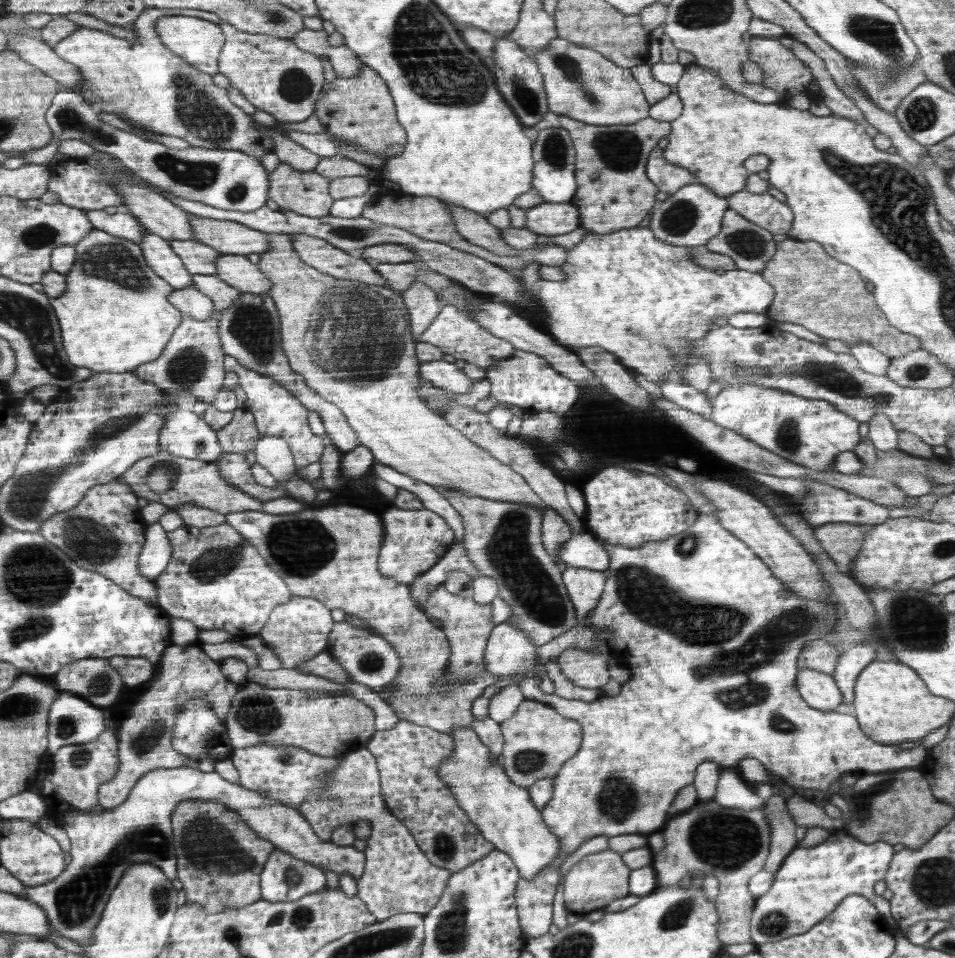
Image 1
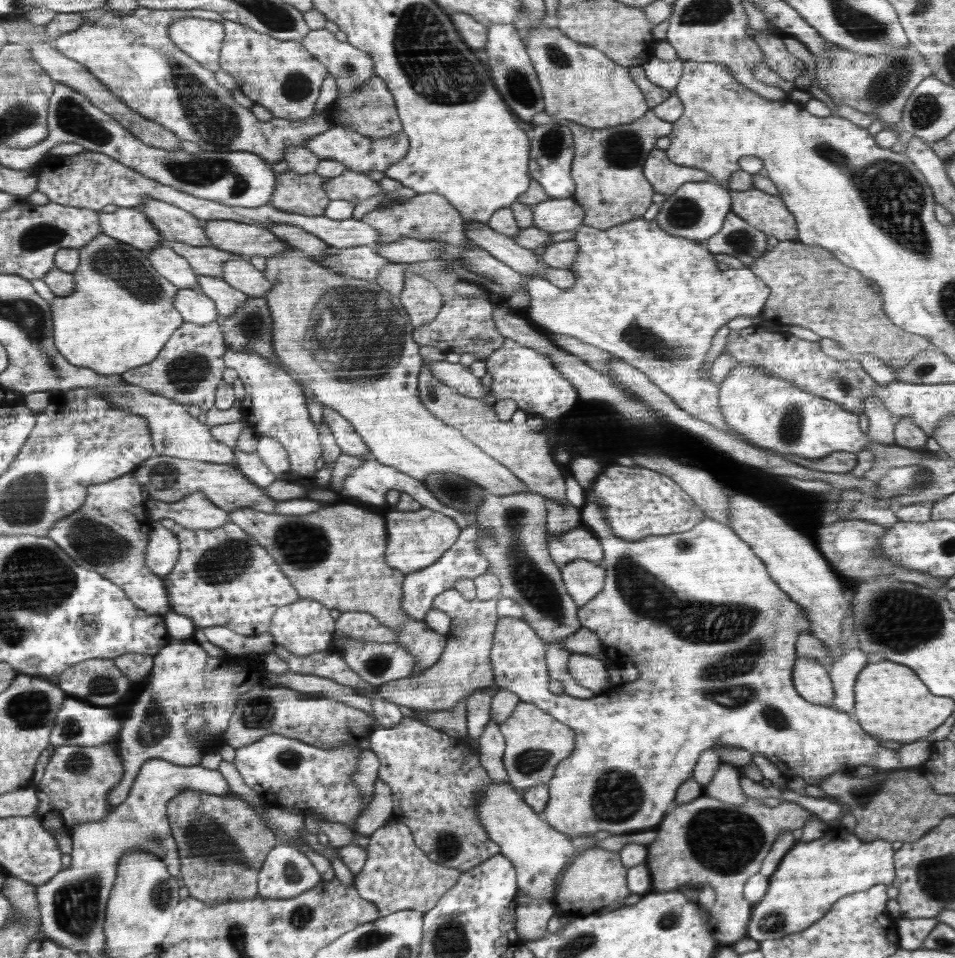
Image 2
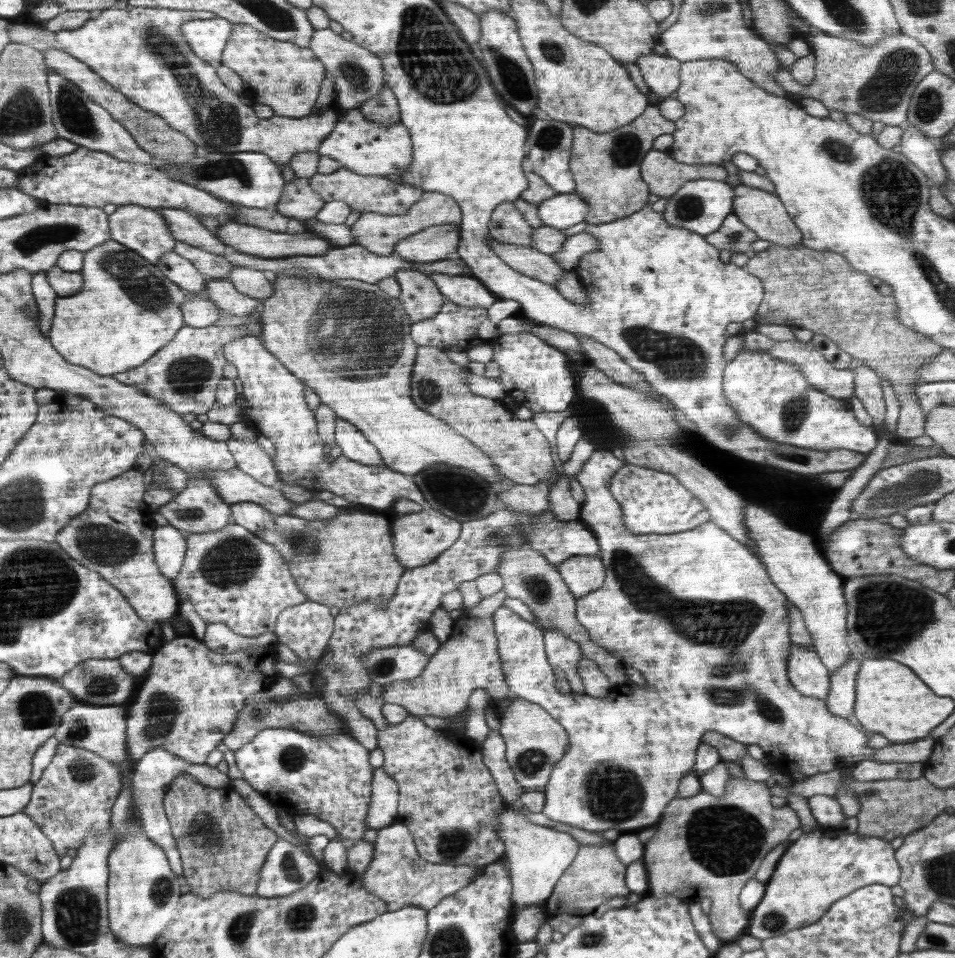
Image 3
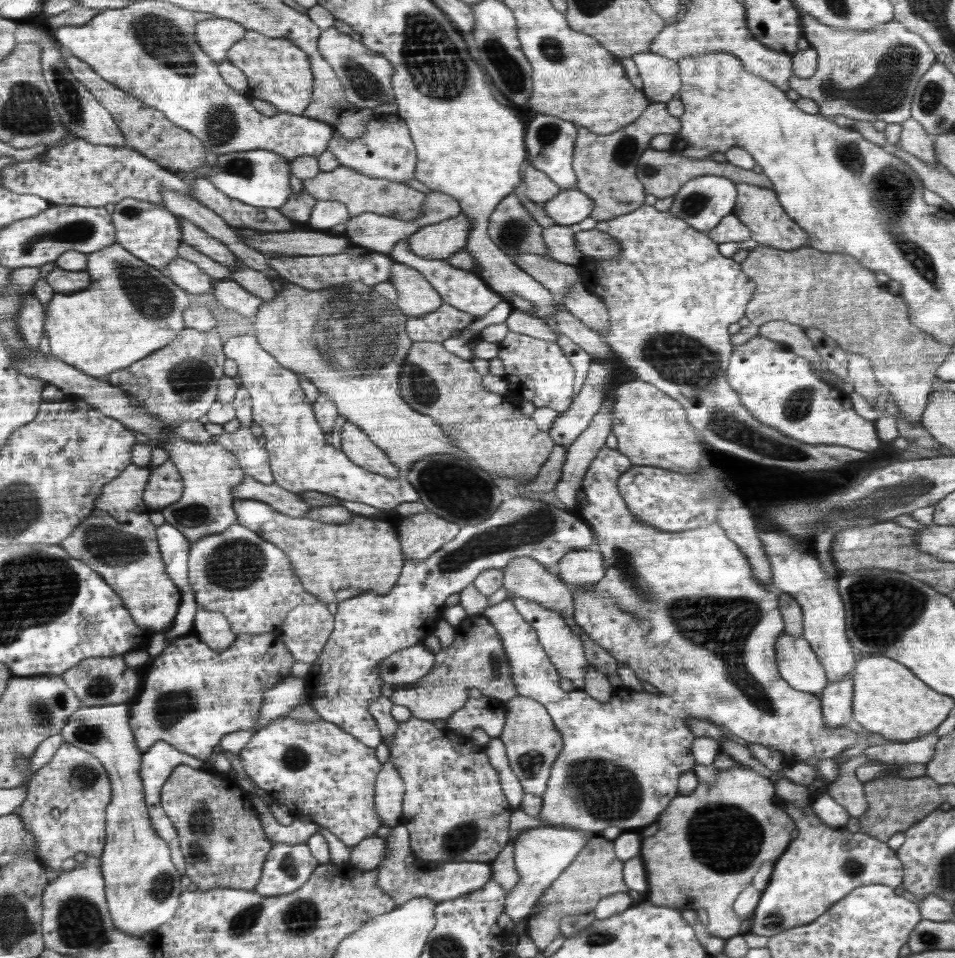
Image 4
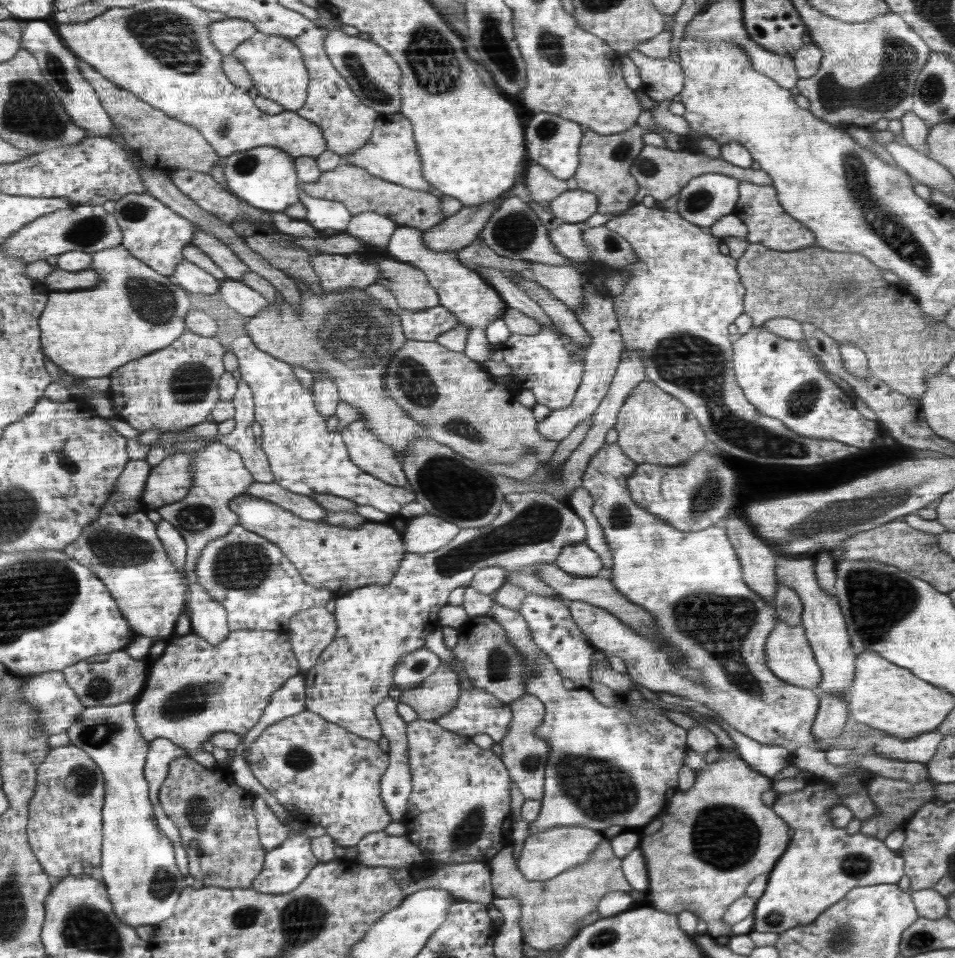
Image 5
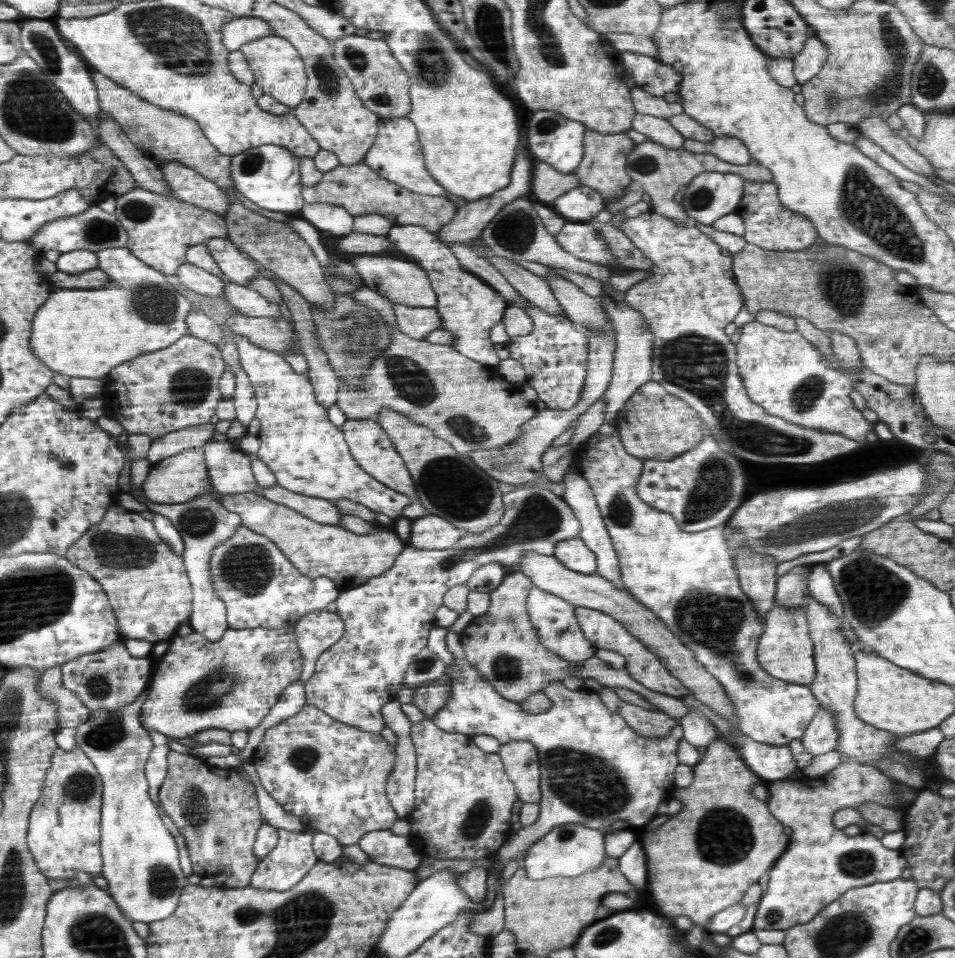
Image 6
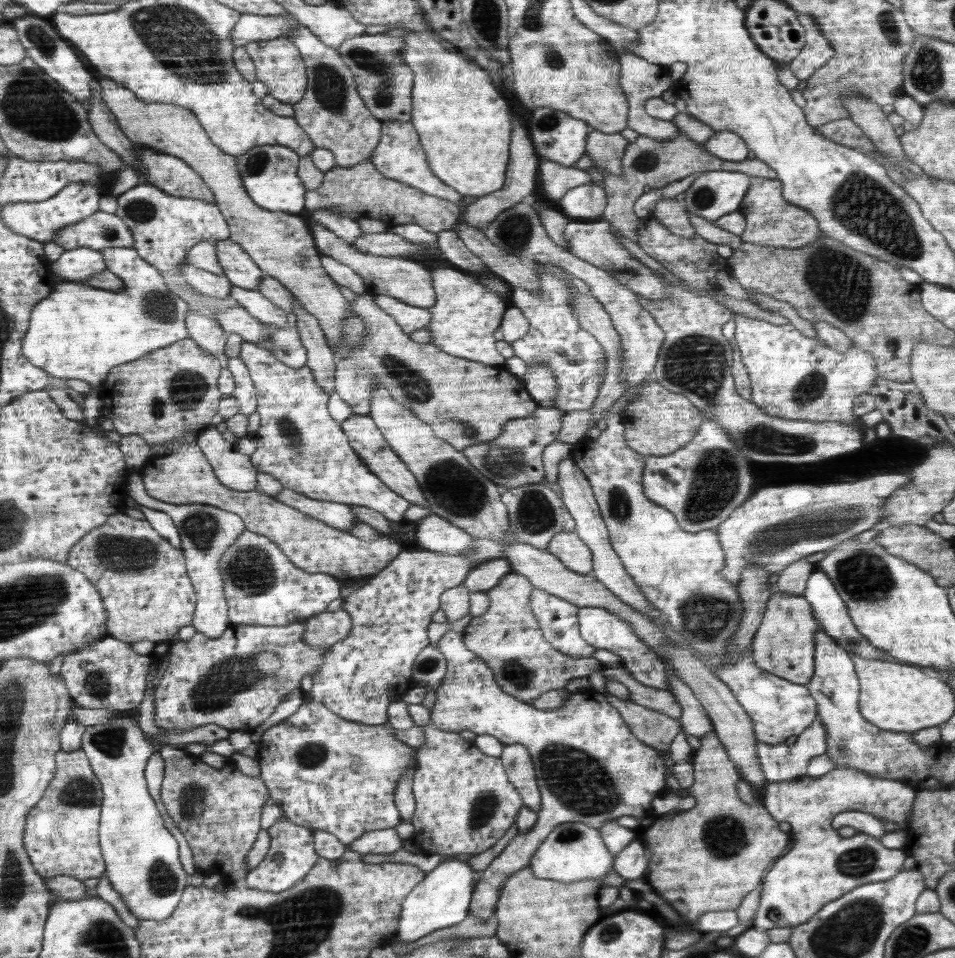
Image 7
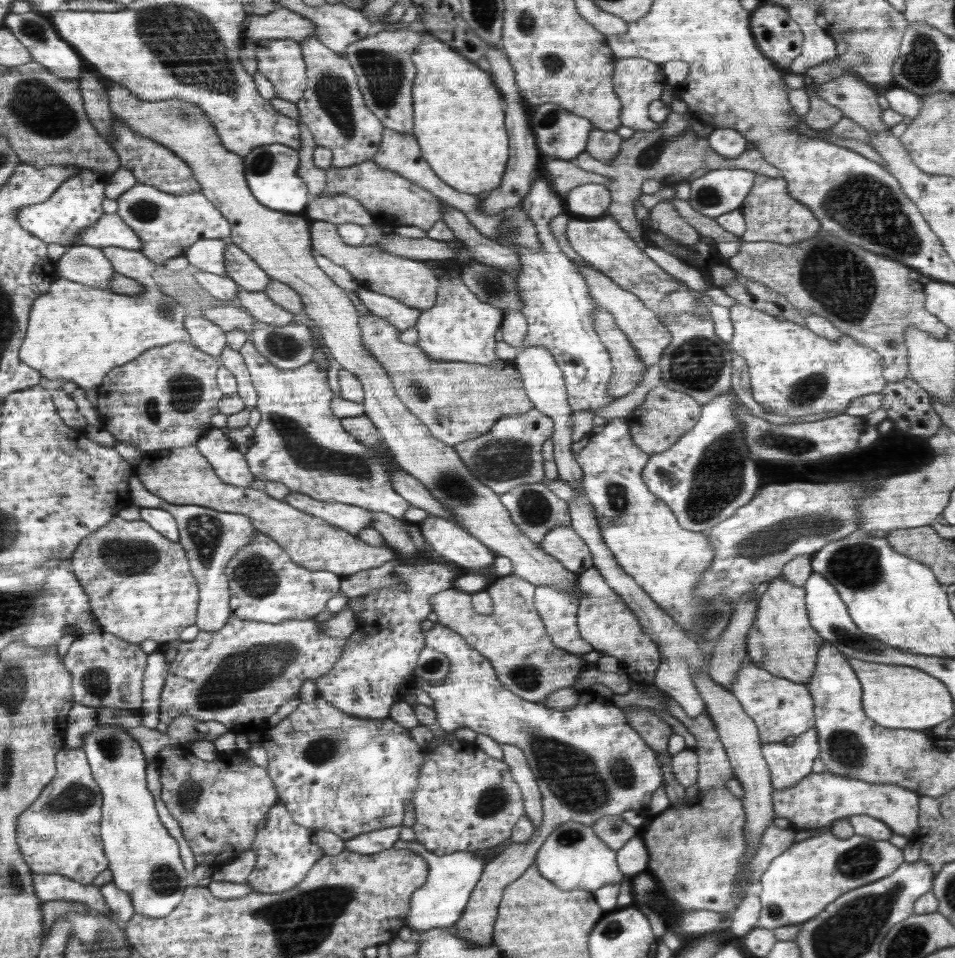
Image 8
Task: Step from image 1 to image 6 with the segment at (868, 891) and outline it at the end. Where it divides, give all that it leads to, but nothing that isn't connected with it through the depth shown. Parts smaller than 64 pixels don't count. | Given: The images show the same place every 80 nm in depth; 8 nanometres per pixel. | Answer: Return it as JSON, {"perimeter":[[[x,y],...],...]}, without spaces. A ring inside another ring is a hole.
{"perimeter":[[[844,761],[820,777],[804,777],[800,782],[773,781],[767,783],[767,789],[768,811],[791,828],[792,834],[787,849],[768,874],[768,888],[758,902],[753,930],[788,930],[806,924],[847,890],[900,878],[907,860],[898,849],[884,847],[868,832],[850,836],[833,826],[833,814],[841,808],[857,809],[864,802],[876,802],[884,808],[899,804],[895,801],[894,779],[872,765]]]}

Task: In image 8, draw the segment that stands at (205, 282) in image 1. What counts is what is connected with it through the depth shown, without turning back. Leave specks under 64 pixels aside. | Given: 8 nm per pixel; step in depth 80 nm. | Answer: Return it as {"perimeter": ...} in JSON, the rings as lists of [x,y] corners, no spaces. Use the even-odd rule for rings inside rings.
{"perimeter":[[[240,288],[237,304],[246,309],[260,323],[286,326],[293,322],[294,313],[275,303],[264,291],[250,292]]]}

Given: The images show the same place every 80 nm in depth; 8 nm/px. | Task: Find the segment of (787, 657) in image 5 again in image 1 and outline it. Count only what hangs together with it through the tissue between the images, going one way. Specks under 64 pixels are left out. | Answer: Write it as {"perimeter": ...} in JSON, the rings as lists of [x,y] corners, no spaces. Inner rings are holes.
{"perimeter":[[[811,668],[797,671],[795,684],[801,698],[810,708],[835,712],[844,697],[829,674]]]}

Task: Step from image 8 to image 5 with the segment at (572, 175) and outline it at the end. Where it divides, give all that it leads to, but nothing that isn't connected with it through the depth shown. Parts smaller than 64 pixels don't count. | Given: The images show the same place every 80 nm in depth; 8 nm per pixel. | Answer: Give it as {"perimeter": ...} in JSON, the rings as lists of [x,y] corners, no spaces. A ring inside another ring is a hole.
{"perimeter":[[[539,164],[525,170],[524,188],[530,190],[532,201],[549,204],[559,194],[570,190],[567,180],[556,178],[547,168]]]}

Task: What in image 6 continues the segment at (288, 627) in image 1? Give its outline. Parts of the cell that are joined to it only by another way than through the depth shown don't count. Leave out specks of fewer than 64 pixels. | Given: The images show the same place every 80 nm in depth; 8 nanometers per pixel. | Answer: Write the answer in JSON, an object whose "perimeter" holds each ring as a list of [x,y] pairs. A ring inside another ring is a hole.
{"perimeter":[[[322,609],[309,612],[300,618],[295,624],[295,630],[297,645],[304,659],[304,668],[299,680],[305,685],[315,672],[318,657],[342,638],[345,624],[338,613]]]}

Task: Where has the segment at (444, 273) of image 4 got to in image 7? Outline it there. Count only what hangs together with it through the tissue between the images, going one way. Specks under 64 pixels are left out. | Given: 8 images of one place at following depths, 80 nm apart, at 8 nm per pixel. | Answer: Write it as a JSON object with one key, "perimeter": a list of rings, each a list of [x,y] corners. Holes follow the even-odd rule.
{"perimeter":[[[405,223],[392,227],[389,232],[404,238],[404,242],[412,242],[412,244],[427,250],[424,258],[419,260],[427,269],[430,269],[437,298],[434,306],[429,308],[431,317],[425,326],[426,330],[430,330],[430,333],[432,333],[432,342],[429,344],[434,345],[438,351],[447,352],[452,356],[459,356],[466,360],[476,361],[488,366],[503,365],[505,359],[496,351],[495,343],[497,341],[495,336],[501,325],[503,314],[510,304],[495,292],[478,284],[472,274],[463,272],[455,268],[450,261],[446,261],[440,247],[438,247],[436,234],[415,223]]]}

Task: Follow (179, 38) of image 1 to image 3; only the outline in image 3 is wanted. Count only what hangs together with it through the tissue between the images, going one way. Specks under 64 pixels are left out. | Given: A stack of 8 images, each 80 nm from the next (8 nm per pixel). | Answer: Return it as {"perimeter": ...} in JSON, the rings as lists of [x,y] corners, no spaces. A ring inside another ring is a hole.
{"perimeter":[[[214,17],[186,22],[182,25],[181,33],[194,54],[202,57],[213,67],[219,67],[233,29],[233,22]]]}

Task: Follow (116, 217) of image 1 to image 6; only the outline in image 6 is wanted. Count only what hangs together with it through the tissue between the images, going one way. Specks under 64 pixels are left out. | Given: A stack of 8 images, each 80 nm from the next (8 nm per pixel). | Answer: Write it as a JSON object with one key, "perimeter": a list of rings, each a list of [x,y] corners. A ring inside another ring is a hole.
{"perimeter":[[[140,187],[116,199],[115,215],[128,232],[129,241],[125,248],[133,251],[154,270],[171,276],[175,276],[180,265],[186,262],[186,250],[190,247],[212,238],[226,239],[228,234],[228,224],[216,212],[202,210],[194,204],[178,202],[176,198],[168,198]]]}

